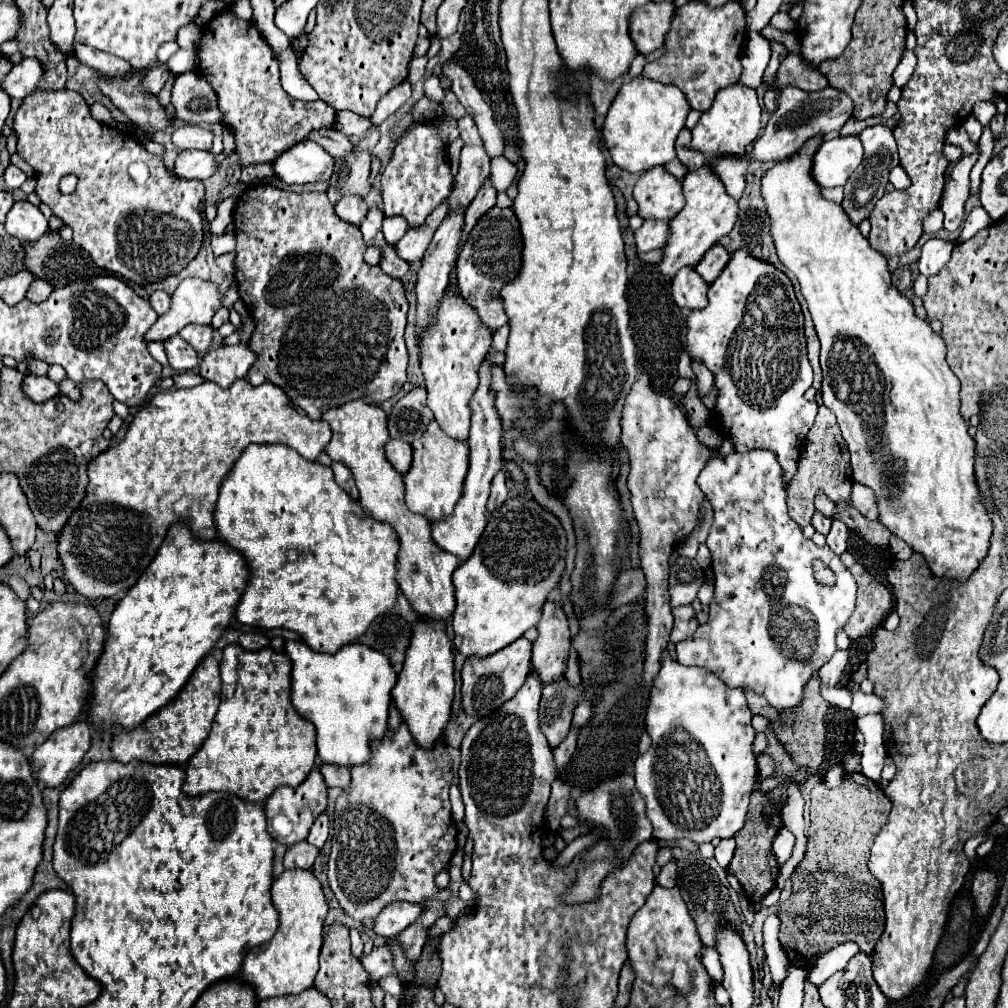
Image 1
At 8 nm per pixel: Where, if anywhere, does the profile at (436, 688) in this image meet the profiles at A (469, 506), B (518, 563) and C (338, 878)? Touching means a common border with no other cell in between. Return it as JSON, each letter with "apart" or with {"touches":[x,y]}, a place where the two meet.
{"A":"apart","B":{"touches":[451,643]},"C":{"touches":[415,739]}}

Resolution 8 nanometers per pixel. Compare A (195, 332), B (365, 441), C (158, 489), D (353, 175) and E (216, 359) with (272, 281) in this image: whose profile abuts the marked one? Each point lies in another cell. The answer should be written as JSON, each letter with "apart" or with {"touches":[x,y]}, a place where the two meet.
{"A":"apart","B":{"touches":[348,402]},"C":{"touches":[285,396]},"D":{"touches":[328,198]},"E":{"touches":[255,359]}}

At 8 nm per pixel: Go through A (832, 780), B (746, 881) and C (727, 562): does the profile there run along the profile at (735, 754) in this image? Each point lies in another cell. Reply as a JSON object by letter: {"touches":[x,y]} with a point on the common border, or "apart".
{"A":"apart","B":{"touches":[746,812]},"C":{"touches":[711,673]}}

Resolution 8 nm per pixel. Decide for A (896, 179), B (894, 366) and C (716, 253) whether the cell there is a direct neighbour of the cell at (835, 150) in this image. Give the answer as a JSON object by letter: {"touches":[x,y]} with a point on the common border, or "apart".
{"A":"apart","B":{"touches":[811,166]},"C":"apart"}

